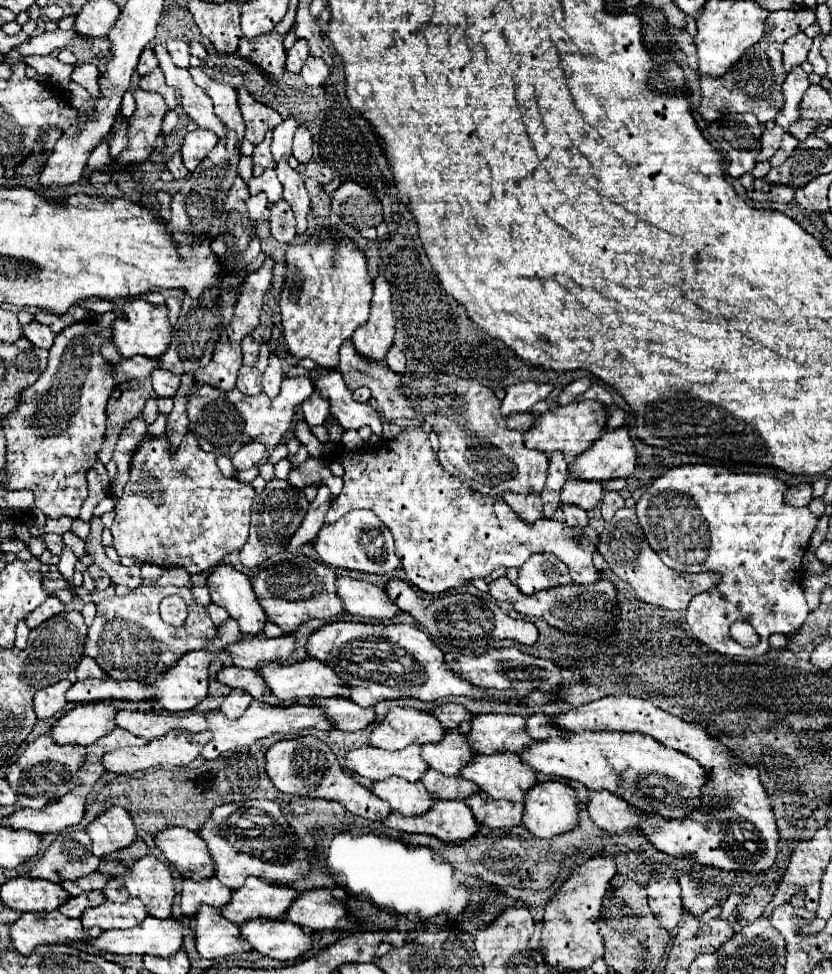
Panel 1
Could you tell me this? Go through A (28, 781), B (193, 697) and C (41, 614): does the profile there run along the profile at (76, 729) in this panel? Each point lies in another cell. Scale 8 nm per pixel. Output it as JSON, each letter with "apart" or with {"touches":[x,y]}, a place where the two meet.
{"A":{"touches":[64,744]},"B":{"touches":[86,702]},"C":"apart"}

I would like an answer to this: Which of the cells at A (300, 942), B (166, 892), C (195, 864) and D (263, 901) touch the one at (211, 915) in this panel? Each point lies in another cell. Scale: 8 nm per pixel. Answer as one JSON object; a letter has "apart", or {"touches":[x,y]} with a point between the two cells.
{"A":{"touches":[244,938]},"B":"apart","C":"apart","D":{"touches":[226,918]}}

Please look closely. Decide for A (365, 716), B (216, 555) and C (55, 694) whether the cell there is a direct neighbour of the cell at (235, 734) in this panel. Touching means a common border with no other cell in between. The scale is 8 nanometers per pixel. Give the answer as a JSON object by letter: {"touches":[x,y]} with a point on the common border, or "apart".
{"A":{"touches":[323,713]},"B":"apart","C":"apart"}

